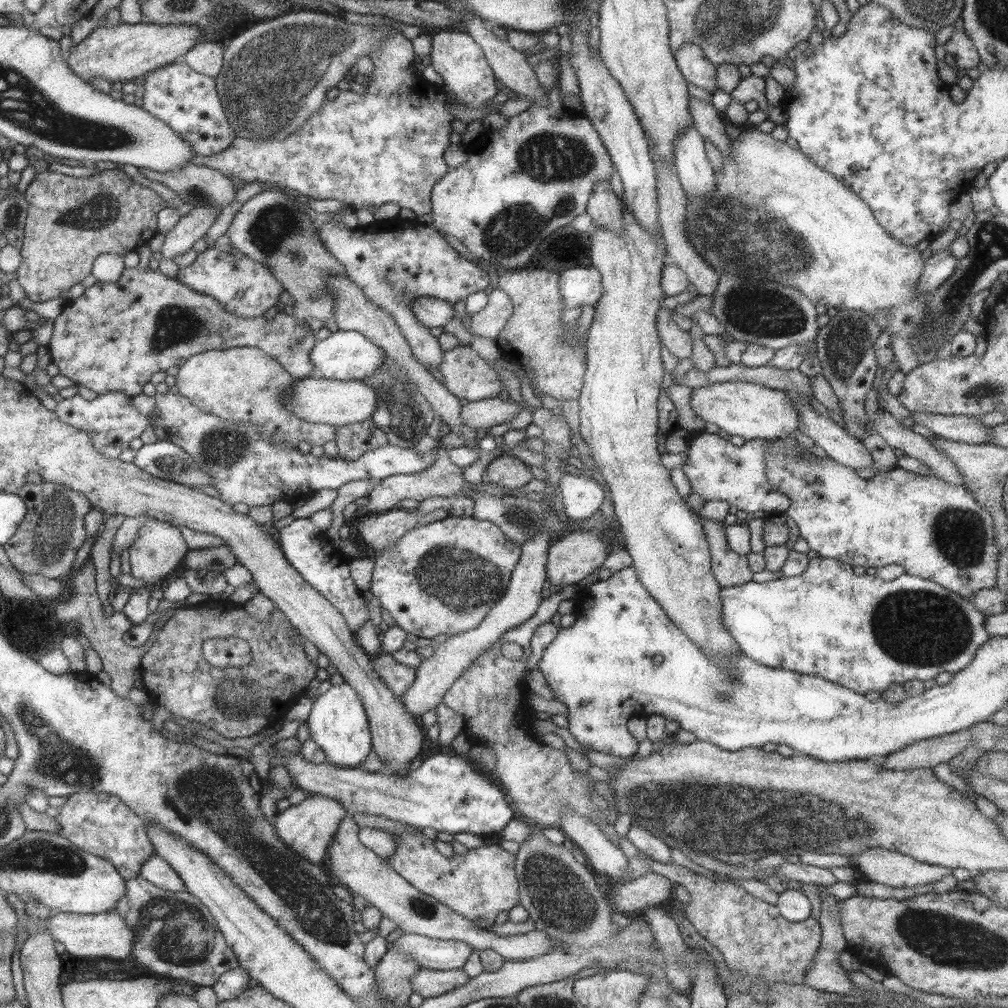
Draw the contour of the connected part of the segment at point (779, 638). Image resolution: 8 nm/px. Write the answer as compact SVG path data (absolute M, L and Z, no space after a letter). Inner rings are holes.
M821 556L808 560L806 570L795 577L782 577L762 584L750 581L745 584L730 586L729 588L721 587L719 599L721 599L720 617L722 625L726 632L730 634L730 637L733 638L734 644L745 656L752 658L751 660L761 664L761 666L781 668L796 674L805 674L809 677L820 677L862 695L865 692L869 692L869 690L880 693L891 683L902 684L910 680L924 682L925 680L934 679L942 671L951 674L959 673L959 671L965 669L965 666L969 665L977 648L991 637L983 628L985 616L973 607L969 598L954 594L935 582L906 573L891 581L883 581L876 575L863 574L863 576L857 576L857 574L853 574L850 565L833 560L833 558L823 558Z

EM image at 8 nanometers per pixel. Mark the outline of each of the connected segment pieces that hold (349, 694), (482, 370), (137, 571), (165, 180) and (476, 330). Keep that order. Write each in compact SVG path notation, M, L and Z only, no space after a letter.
M345 683L331 686L313 700L306 725L309 738L322 750L325 762L333 766L361 765L372 750L370 728L364 708L355 691Z
M457 345L443 353L439 370L443 386L462 401L495 398L503 390L499 373L470 346Z
M154 518L145 519L139 527L137 538L127 550L131 577L147 583L145 584L147 588L156 587L159 580L162 580L179 566L179 562L183 560L183 556L188 552L187 547L177 526Z
M187 163L176 169L163 172L148 168L138 168L138 171L141 173L141 176L144 176L147 180L161 183L175 192L185 204L189 204L192 207L213 206L216 210L216 216L222 208L225 208L233 202L237 191L227 176L218 170L210 169L206 166L195 166L194 164Z
M499 287L488 294L488 301L481 312L469 316L469 334L497 339L499 332L505 326L513 312L511 299Z

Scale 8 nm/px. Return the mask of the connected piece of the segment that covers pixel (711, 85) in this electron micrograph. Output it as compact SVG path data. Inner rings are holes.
M683 41L681 48L674 51L674 58L677 69L687 83L711 94L717 90L716 66L705 58L699 46Z

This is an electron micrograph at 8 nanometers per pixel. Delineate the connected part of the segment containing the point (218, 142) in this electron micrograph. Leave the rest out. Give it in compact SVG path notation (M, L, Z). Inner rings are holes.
M182 61L147 73L142 87L141 109L153 116L153 119L169 126L181 141L190 146L194 154L199 156L217 154L225 150L236 138L225 119L221 101L217 99L214 79L191 70Z

